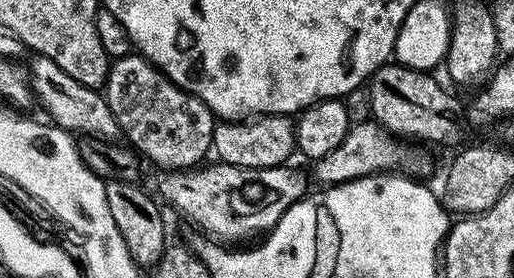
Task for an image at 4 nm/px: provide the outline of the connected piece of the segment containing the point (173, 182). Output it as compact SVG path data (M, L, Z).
M222 161L217 166L209 165L158 173L156 193L162 199L165 197L169 201L166 203L188 225L222 244L241 244L244 238L264 235L285 215L287 208L307 194L304 176L289 164L266 170L229 166Z

